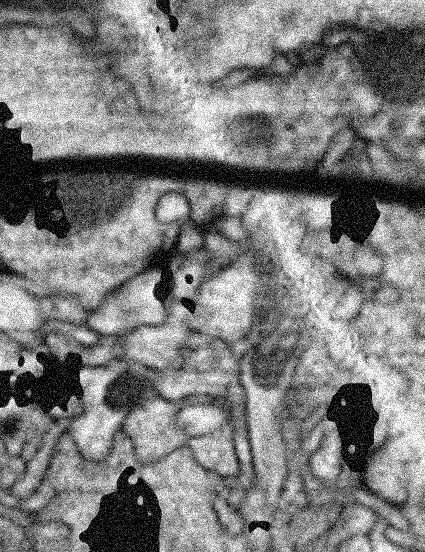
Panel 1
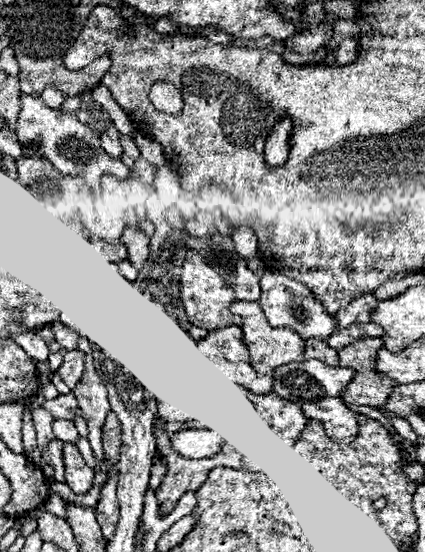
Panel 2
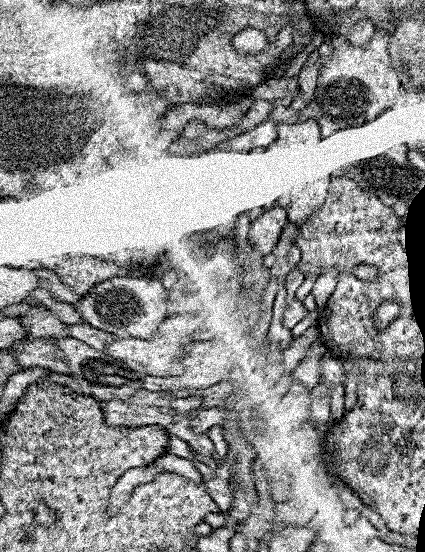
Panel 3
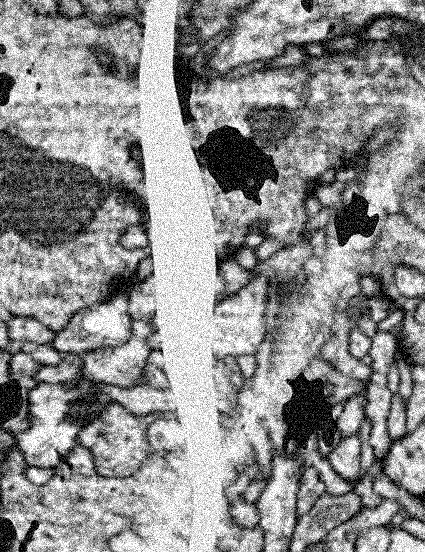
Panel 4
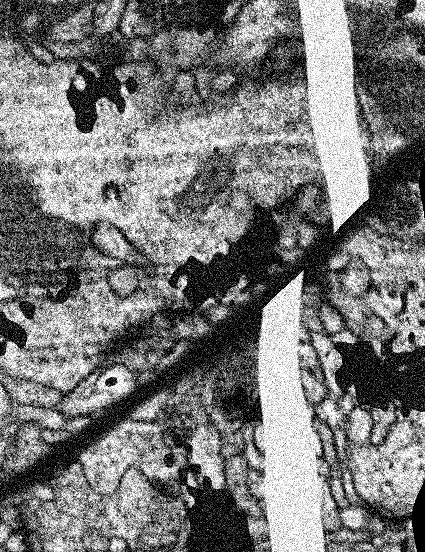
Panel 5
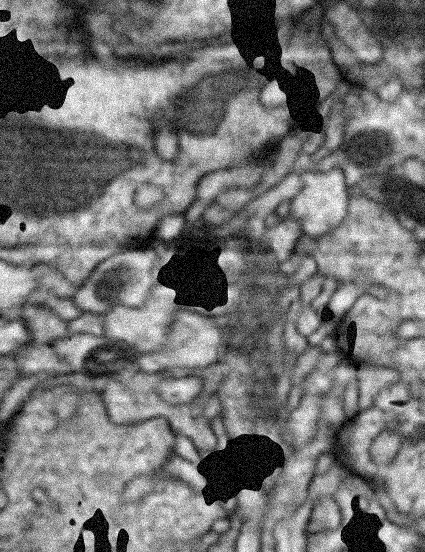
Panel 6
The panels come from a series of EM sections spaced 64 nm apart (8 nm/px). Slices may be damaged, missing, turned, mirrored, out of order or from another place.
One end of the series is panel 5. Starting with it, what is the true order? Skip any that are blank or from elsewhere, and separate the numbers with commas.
5, 4, 1, 2, 6, 3

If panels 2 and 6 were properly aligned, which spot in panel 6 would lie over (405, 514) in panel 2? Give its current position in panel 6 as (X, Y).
(12, 505)

